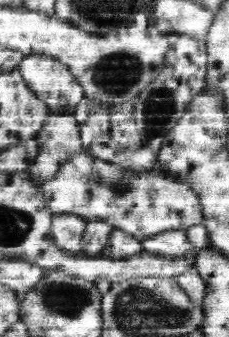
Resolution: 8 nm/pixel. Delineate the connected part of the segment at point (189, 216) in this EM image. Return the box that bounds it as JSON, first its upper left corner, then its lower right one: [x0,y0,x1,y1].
[40,152,202,239]

